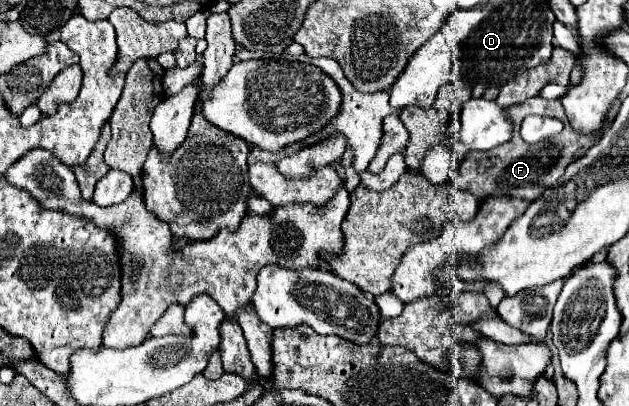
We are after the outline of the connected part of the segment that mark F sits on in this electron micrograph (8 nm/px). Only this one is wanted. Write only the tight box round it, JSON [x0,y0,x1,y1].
[453,97,603,201]

